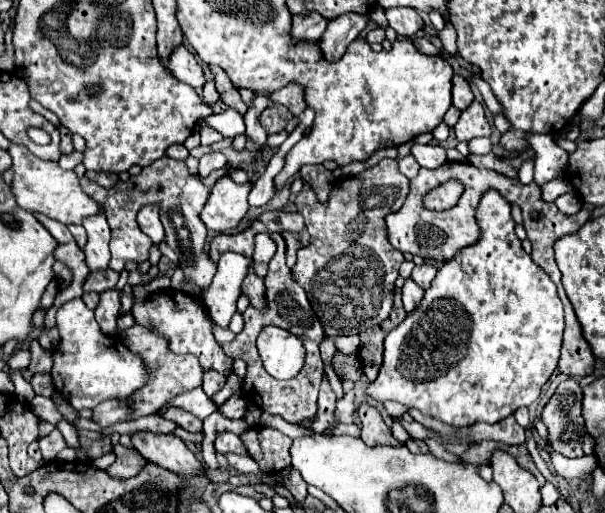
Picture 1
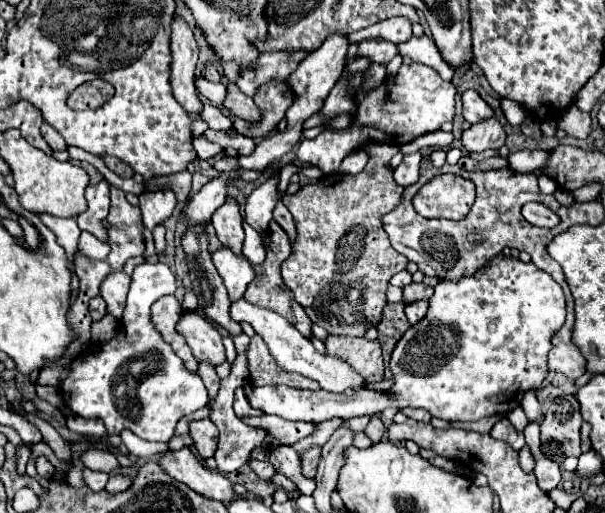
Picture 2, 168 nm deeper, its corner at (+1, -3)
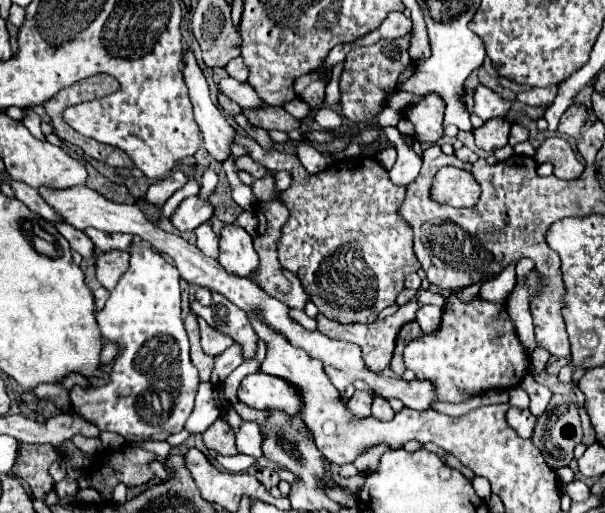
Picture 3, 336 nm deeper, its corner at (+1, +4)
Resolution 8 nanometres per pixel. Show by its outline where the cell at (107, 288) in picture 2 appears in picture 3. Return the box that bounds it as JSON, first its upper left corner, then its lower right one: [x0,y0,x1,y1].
[95,252,129,290]

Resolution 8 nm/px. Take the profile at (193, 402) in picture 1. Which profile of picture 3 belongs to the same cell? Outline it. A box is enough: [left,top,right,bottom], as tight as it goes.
[69,248,199,440]

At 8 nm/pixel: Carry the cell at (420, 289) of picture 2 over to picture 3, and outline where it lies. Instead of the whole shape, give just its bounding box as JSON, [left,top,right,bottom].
[317,290,443,372]

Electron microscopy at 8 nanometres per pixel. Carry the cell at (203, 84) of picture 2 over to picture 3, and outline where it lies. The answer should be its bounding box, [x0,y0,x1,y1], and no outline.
[217,76,263,108]

